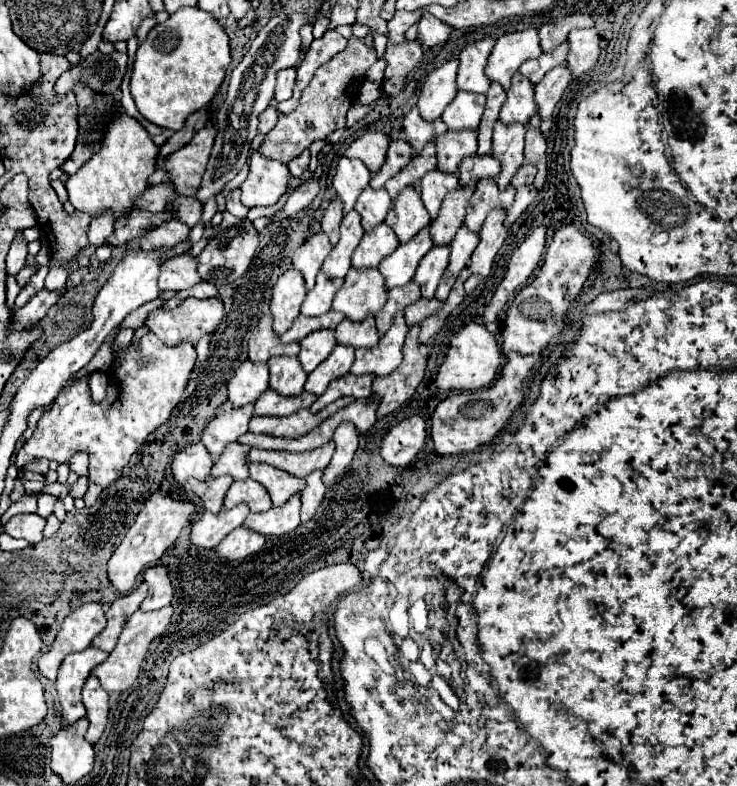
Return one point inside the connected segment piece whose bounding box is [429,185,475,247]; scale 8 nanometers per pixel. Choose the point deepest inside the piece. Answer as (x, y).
(443, 229)

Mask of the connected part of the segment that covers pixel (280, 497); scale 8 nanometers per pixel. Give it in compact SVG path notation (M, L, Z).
M251 463L249 473L251 473L251 479L259 481L267 489L273 507L283 507L289 501L289 497L295 493L301 493L305 485L305 479L283 473L267 463Z

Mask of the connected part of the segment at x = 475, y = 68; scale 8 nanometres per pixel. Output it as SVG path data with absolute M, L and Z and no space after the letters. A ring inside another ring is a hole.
M481 39L477 43L467 45L459 55L459 71L457 71L457 89L469 93L487 93L491 81L485 77L483 69L487 57L495 45L495 39Z

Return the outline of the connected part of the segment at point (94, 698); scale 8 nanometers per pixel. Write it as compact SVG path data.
M91 675L83 687L83 703L87 709L87 719L89 719L89 729L85 733L85 739L95 745L99 737L105 731L107 725L107 715L109 715L109 701L107 693L99 685L99 679Z

